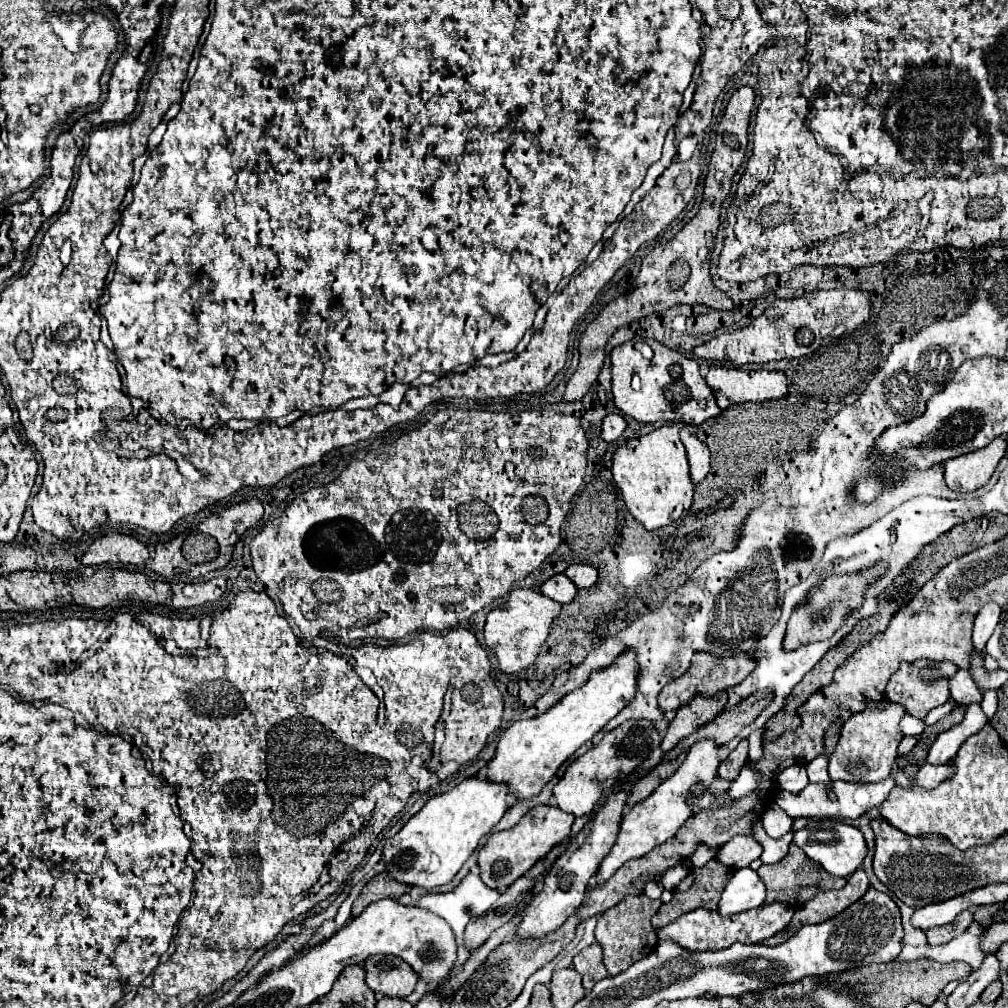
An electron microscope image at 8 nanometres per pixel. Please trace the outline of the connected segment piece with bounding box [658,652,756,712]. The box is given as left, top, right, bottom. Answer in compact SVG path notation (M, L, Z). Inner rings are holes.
M698 652L692 658L690 670L686 670L686 674L676 678L674 682L668 682L662 688L662 692L658 696L658 704L664 712L670 712L670 710L676 710L682 704L688 704L690 698L698 692L704 694L704 696L714 696L720 690L728 690L728 688L740 684L754 668L756 668L756 658L750 656L748 652L736 652L736 654L726 656L726 658L716 656L716 654L708 654L708 652Z

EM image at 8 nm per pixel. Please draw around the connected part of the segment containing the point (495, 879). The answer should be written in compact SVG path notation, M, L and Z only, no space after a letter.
M538 804L530 808L514 828L490 834L486 844L478 852L478 866L484 884L490 888L510 886L514 880L524 876L540 858L544 858L552 846L570 838L572 822L574 816L566 814L564 810L558 810L558 806Z

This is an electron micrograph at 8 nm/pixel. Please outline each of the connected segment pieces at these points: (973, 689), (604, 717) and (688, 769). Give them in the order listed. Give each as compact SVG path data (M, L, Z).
M958 670L950 678L950 696L960 702L960 704L972 704L972 702L982 702L982 692L974 684L972 676L968 670Z
M626 650L614 660L614 666L592 670L582 688L562 696L544 714L514 722L498 740L498 748L488 764L486 776L496 782L506 782L518 800L536 796L568 756L572 756L584 742L592 740L592 736L604 728L610 718L614 718L630 700L634 700L634 694L638 692L636 686L636 654L634 650Z
M702 740L702 742L692 744L692 748L688 750L686 760L680 764L680 768L668 780L664 780L646 800L638 802L634 808L630 808L630 812L626 812L622 816L616 846L602 860L598 872L594 874L594 884L602 886L602 882L608 882L610 876L624 862L628 862L632 858L642 858L644 854L648 854L658 844L672 838L678 832L678 828L684 824L684 820L688 816L692 816L692 808L688 804L688 800L692 796L692 788L698 786L698 784L710 786L710 782L716 778L718 766L720 766L720 754L718 754L718 746L712 740Z

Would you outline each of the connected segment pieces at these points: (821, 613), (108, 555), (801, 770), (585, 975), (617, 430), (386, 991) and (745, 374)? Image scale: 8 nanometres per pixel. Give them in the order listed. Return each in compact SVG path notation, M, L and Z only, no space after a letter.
M878 566L874 570L870 570L868 574L864 574L862 578L848 578L848 576L832 576L828 578L820 588L810 592L808 604L800 606L798 610L794 610L794 614L788 620L788 630L786 630L786 638L784 638L784 648L786 650L794 650L800 644L808 644L814 640L824 640L830 638L832 632L842 624L842 620L846 618L846 614L854 608L858 608L862 604L862 592L868 586L870 580L878 578L884 572L884 566Z
M108 534L102 538L96 538L92 546L86 550L82 564L94 566L94 564L110 564L110 562L124 562L124 564L136 564L146 566L150 558L150 552L146 544L138 542L132 536L124 534Z
M794 764L778 773L776 782L781 789L798 793L808 785L809 779L805 766Z
M600 944L586 946L580 954L574 956L572 966L574 966L574 970L578 970L582 974L582 984L584 984L586 990L590 990L598 980L608 976L606 968L602 964L602 948L600 948Z
M608 414L602 420L602 438L604 440L616 440L626 428L626 422L620 414Z
M370 956L364 962L366 984L384 996L410 996L418 974L398 956Z
M710 366L706 382L712 388L720 408L740 402L774 400L786 394L786 376L782 372Z

